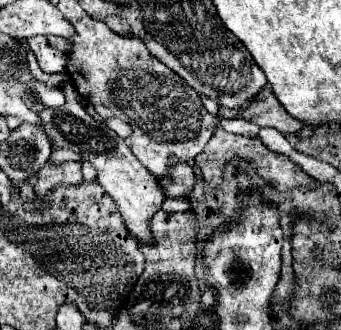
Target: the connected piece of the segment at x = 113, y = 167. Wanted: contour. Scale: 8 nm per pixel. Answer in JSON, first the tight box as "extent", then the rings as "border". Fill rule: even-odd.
{"extent":[40,98,166,244],"border":[[[76,98],[66,100],[62,108],[44,108],[40,112],[40,118],[42,118],[42,128],[50,136],[54,148],[70,148],[82,154],[82,158],[96,168],[96,181],[102,188],[106,188],[106,192],[118,204],[118,210],[130,234],[136,236],[142,244],[154,244],[154,236],[150,232],[150,220],[160,210],[162,202],[166,200],[166,194],[158,178],[152,176],[136,160],[136,156],[128,150],[126,142],[116,132],[112,132],[104,122],[96,122]]]}

